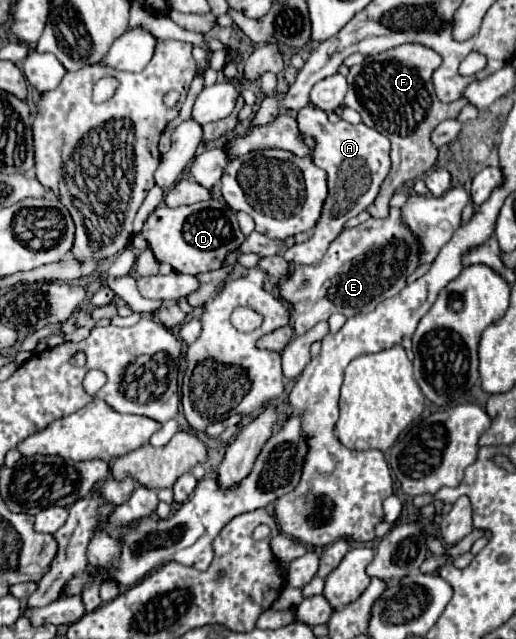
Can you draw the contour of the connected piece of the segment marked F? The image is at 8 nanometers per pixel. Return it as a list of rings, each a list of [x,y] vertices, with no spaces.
[[[401,44],[397,48],[391,48],[391,50],[385,50],[381,54],[373,54],[373,56],[367,56],[363,64],[359,66],[353,66],[347,74],[347,82],[349,82],[349,90],[345,94],[345,106],[357,110],[361,114],[361,120],[365,126],[385,134],[389,140],[391,140],[391,172],[389,176],[385,178],[381,190],[379,190],[379,196],[375,198],[375,202],[367,208],[367,212],[373,216],[373,218],[385,218],[389,214],[389,198],[393,196],[393,192],[403,186],[407,180],[413,180],[413,178],[419,178],[423,176],[425,172],[429,172],[437,160],[437,148],[433,146],[431,142],[431,132],[435,130],[437,124],[441,124],[443,120],[447,118],[457,118],[459,112],[469,104],[465,102],[465,98],[461,102],[451,102],[451,104],[443,104],[437,96],[435,96],[435,90],[433,90],[433,84],[431,84],[431,74],[433,70],[441,64],[441,56],[427,48],[427,46],[421,46],[421,44]]]

